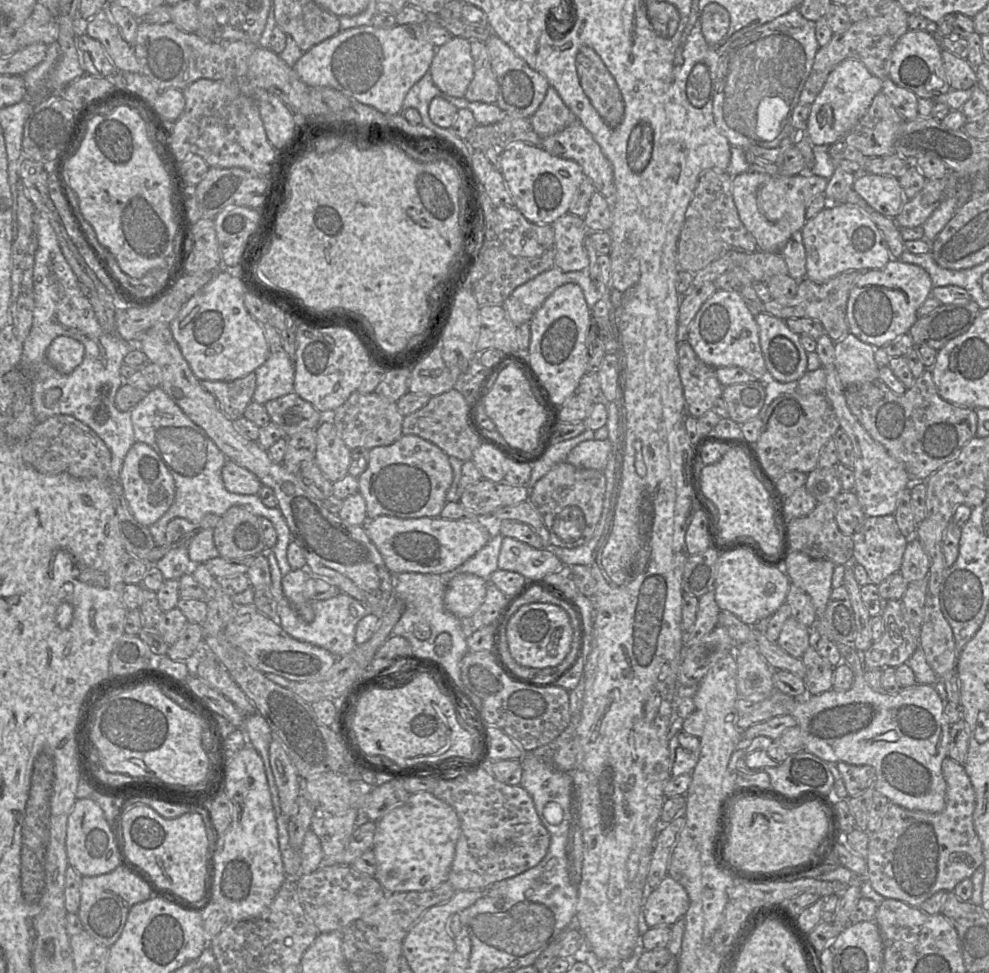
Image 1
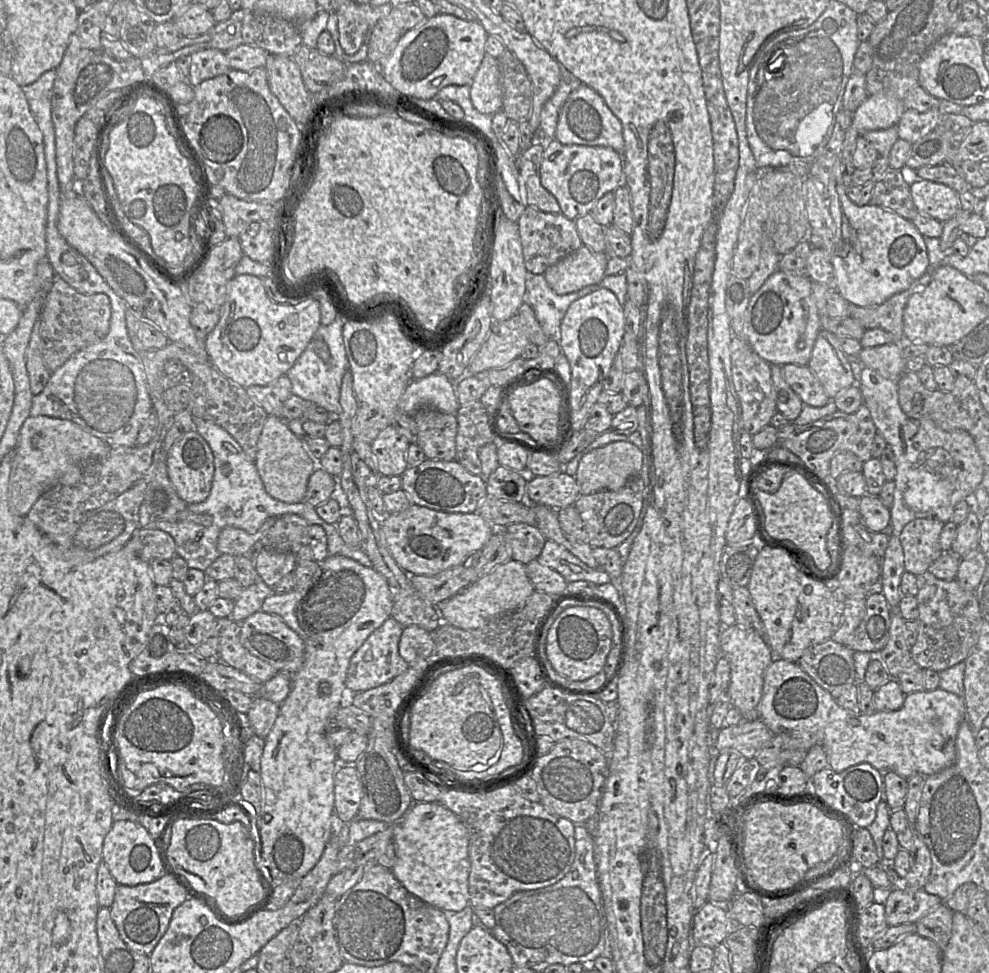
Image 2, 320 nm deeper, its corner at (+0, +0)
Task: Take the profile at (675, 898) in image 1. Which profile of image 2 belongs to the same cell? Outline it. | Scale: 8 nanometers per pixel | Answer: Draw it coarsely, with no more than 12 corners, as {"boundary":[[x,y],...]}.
{"boundary":[[707,901],[693,916],[693,947],[727,936],[725,909]]}

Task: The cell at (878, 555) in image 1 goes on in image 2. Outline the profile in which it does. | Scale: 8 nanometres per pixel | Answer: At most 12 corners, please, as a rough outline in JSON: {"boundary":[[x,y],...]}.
{"boundary":[[915,519],[899,540],[906,572],[922,575],[943,554],[942,527]]}

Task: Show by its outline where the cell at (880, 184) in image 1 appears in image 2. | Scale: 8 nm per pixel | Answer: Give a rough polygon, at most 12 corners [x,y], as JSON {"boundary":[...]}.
{"boundary":[[942,183],[910,184],[917,211],[941,223],[962,210]]}

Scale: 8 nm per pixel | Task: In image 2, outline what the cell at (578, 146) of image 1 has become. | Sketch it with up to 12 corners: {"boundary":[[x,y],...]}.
{"boundary":[[580,84],[560,107],[554,139],[624,152],[622,125]]}

